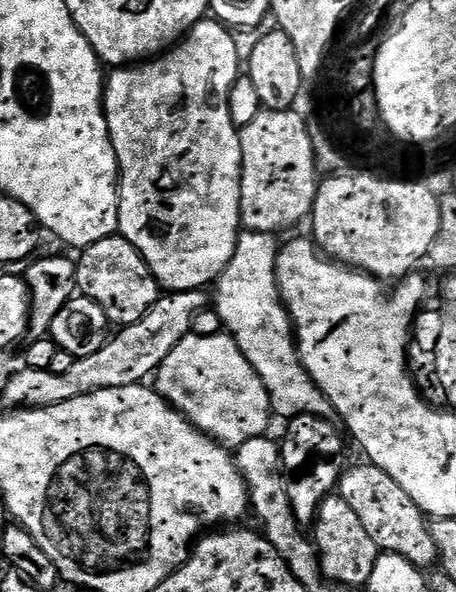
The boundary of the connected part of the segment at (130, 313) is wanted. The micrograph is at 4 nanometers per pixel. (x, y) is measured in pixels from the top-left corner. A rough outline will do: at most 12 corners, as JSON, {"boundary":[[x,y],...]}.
{"boundary":[[117,233],[83,248],[76,289],[119,329],[162,294]]}

